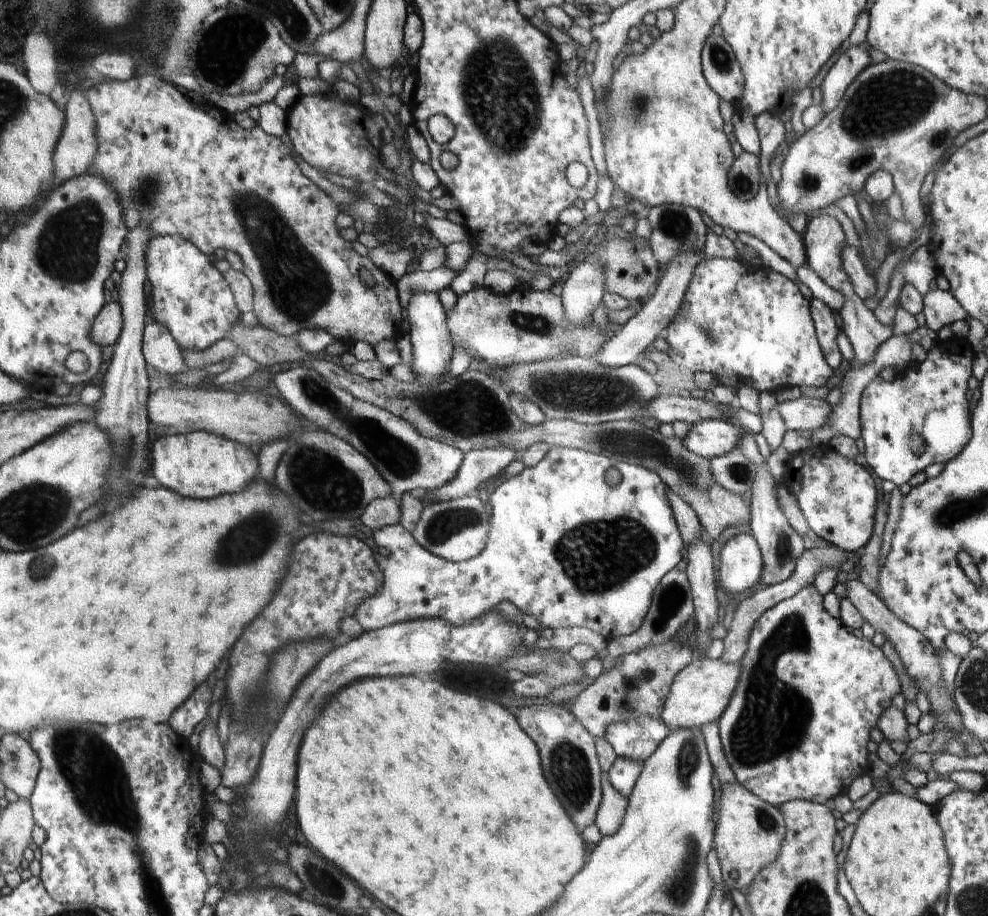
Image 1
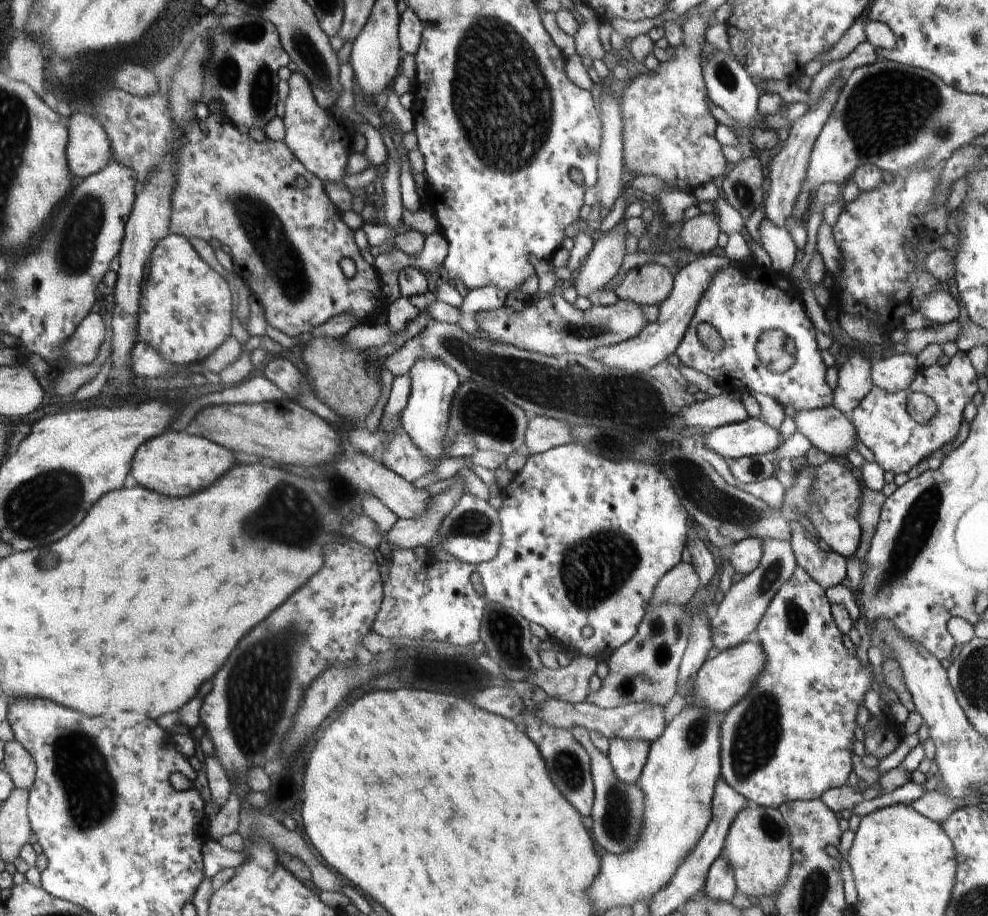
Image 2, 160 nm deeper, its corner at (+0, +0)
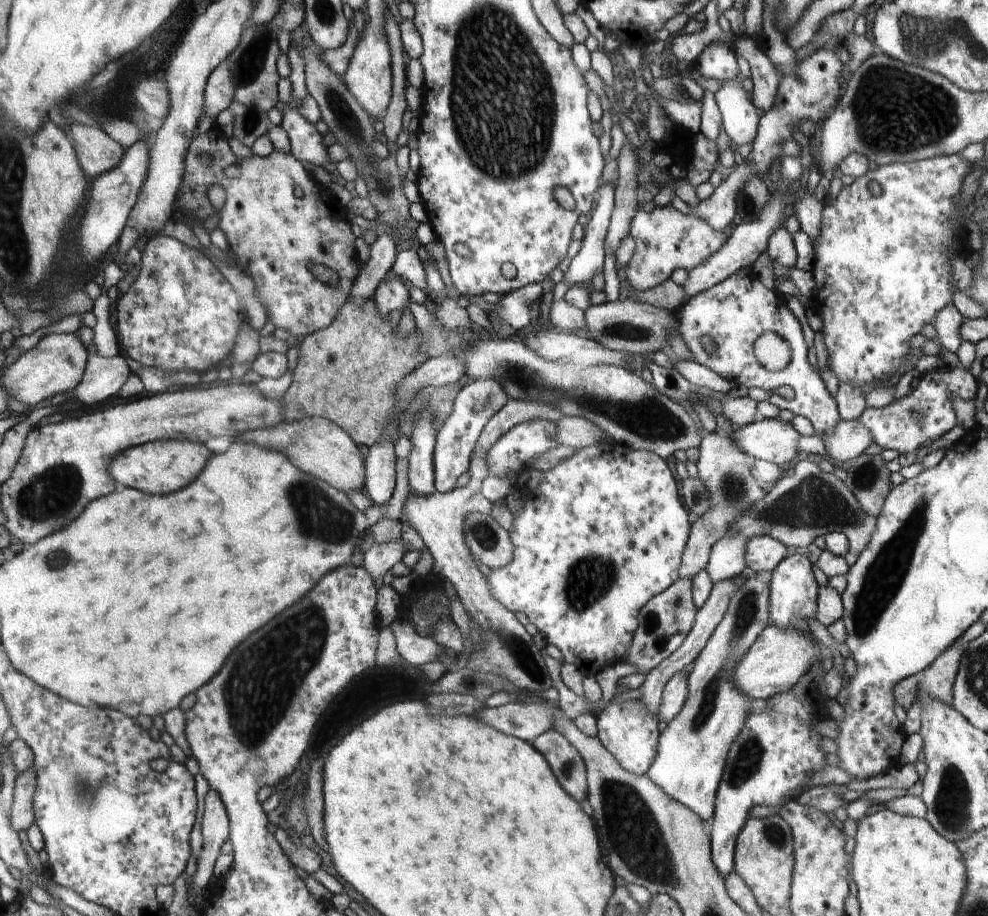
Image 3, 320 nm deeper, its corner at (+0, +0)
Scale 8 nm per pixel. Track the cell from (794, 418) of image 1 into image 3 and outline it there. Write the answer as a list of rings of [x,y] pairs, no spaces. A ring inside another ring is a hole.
[[[840,420],[832,436],[818,436],[828,456],[834,460],[853,462],[873,443],[870,432],[856,420]]]

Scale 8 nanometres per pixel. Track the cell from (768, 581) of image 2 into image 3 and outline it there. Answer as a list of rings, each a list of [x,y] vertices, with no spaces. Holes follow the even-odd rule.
[[[758,575],[738,582],[734,596],[720,623],[715,627],[704,650],[694,662],[694,668],[688,675],[688,696],[680,714],[668,722],[660,735],[660,748],[656,760],[650,766],[648,778],[652,779],[674,802],[686,806],[702,820],[711,822],[716,813],[717,794],[720,790],[721,779],[724,777],[725,766],[728,764],[730,746],[737,741],[738,734],[745,729],[745,723],[750,715],[750,702],[746,694],[737,689],[734,682],[734,670],[738,662],[745,658],[753,643],[769,627],[771,617],[769,611],[770,583],[763,582]]]

